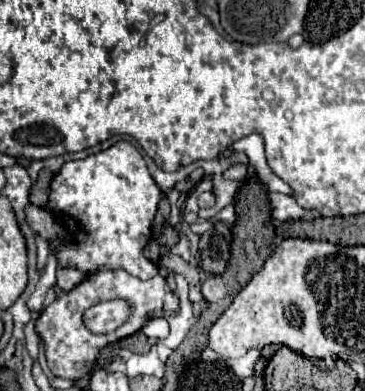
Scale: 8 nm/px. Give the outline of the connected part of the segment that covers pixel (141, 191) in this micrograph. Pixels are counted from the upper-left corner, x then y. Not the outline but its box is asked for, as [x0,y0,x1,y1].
[49,141,161,281]

